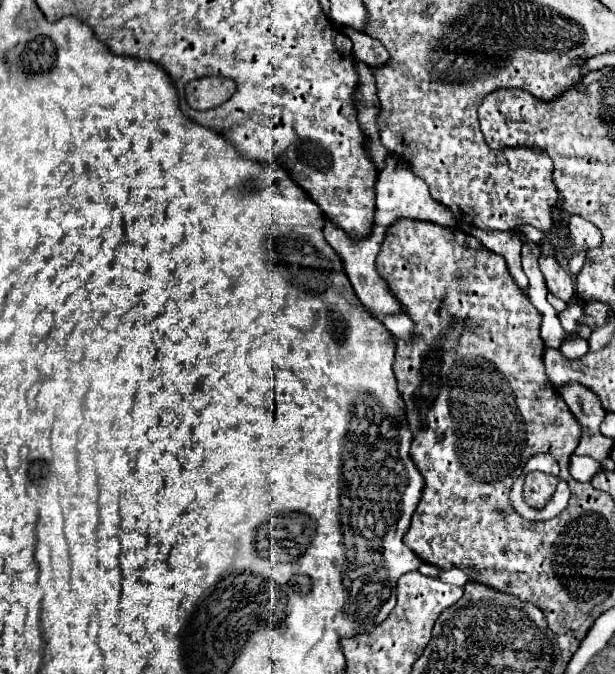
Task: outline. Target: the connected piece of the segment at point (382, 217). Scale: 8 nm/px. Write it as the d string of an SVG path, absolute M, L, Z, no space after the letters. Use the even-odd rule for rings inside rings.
M388 153L384 159L384 169L380 171L380 177L376 181L376 217L375 225L390 227L400 217L412 217L418 221L436 221L438 225L450 227L452 225L452 215L450 209L440 205L436 199L430 195L430 187L426 185L424 179L416 177L412 169L400 161L394 153ZM402 191L402 193L398 193Z

